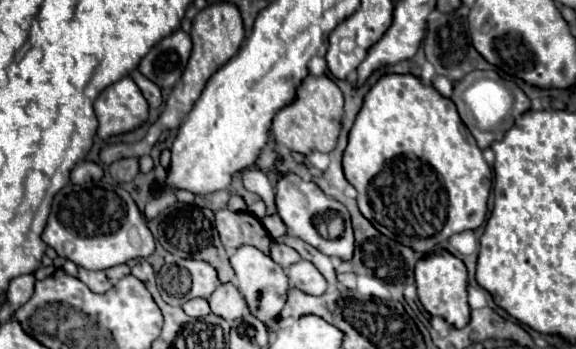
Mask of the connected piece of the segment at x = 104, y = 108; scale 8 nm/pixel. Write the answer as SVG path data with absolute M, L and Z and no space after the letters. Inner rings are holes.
M124 77L98 95L98 99L94 101L94 113L98 117L98 137L108 139L142 125L148 119L148 101L142 97L138 85L130 77Z

